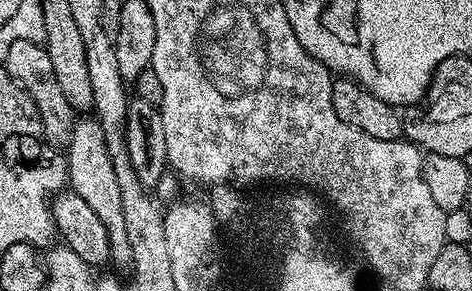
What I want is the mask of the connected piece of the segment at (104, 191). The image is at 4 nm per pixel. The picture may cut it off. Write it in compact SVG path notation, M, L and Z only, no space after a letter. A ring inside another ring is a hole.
M81 117L74 122L67 158L69 160L68 186L91 205L93 212L107 228L110 243L109 258L112 264L115 263L125 269L132 268L133 253L127 238L127 221L123 218L123 197L119 193L119 180L115 177L115 165L111 161L111 153L107 153L103 125L96 117Z

